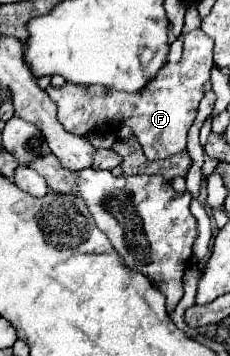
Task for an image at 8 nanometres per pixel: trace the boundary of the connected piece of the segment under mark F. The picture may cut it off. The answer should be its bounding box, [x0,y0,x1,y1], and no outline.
[45,29,213,159]

